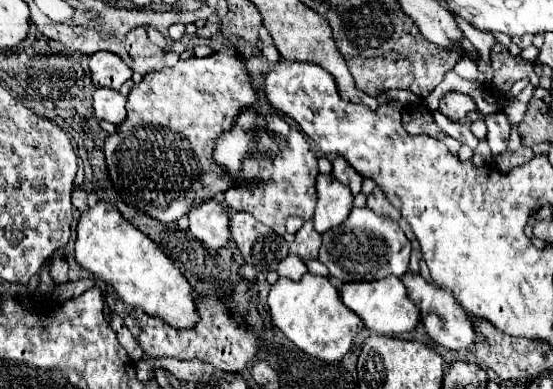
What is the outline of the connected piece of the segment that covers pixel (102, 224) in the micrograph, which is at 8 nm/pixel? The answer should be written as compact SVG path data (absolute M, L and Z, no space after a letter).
M101 200L81 214L77 224L75 262L83 270L111 284L125 304L133 308L141 306L147 316L157 316L175 328L195 326L197 312L195 298L191 296L193 288L159 246L125 220L115 204Z

